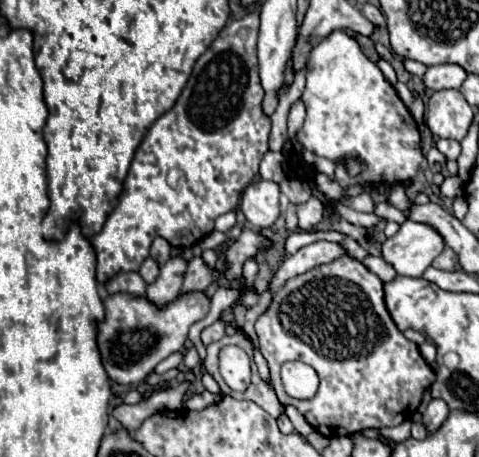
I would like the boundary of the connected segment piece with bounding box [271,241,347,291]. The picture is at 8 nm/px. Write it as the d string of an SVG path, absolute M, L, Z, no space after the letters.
M315 241L303 249L299 249L295 255L289 255L285 263L279 267L271 281L271 291L279 289L287 279L301 275L313 267L331 263L339 257L347 255L347 249L341 243L329 243L329 241Z

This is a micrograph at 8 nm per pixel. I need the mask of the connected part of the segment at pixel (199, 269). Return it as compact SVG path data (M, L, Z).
M193 257L187 265L185 271L185 279L183 279L183 287L181 287L181 295L193 293L193 291L205 291L209 287L211 281L215 281L219 277L219 273L209 271L203 263L201 257Z

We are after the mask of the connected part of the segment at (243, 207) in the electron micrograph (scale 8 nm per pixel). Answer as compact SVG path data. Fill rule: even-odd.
M253 181L245 187L241 195L239 211L245 215L247 223L263 229L271 227L279 217L279 187L275 181Z

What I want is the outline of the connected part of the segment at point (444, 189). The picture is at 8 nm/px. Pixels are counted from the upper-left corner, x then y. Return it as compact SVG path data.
M459 175L447 177L447 179L443 181L443 185L441 185L441 193L443 193L445 197L449 197L449 199L455 199L455 197L463 195L463 181L461 181L461 177L459 177Z

